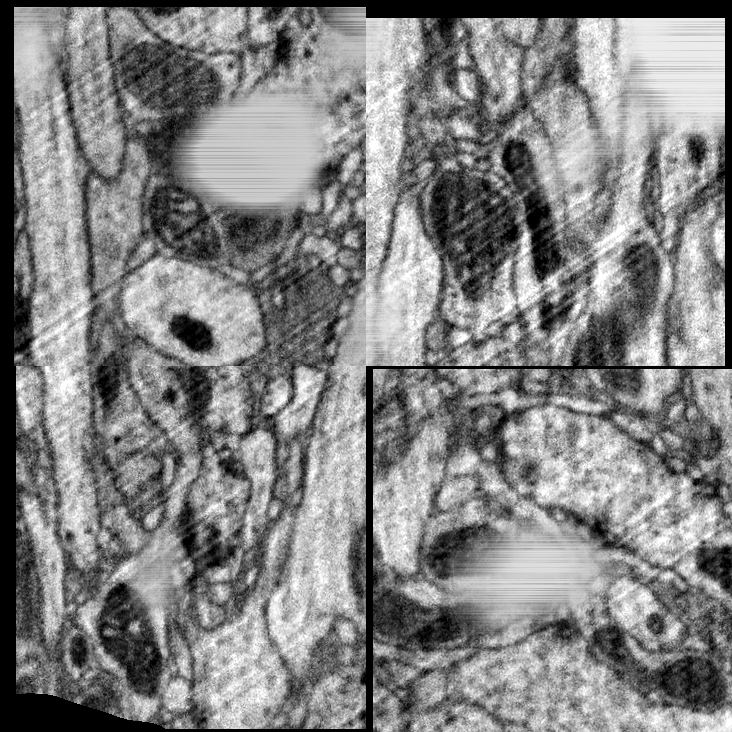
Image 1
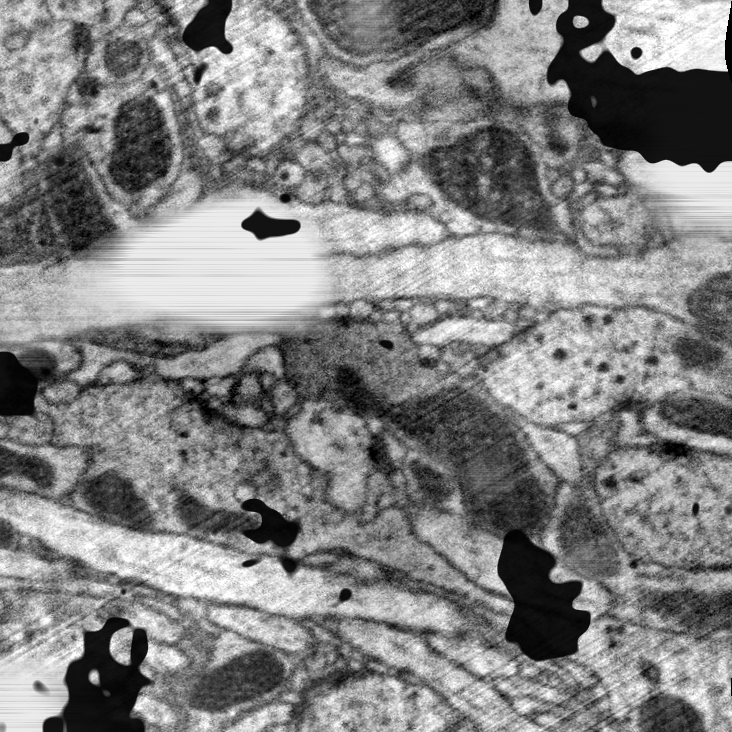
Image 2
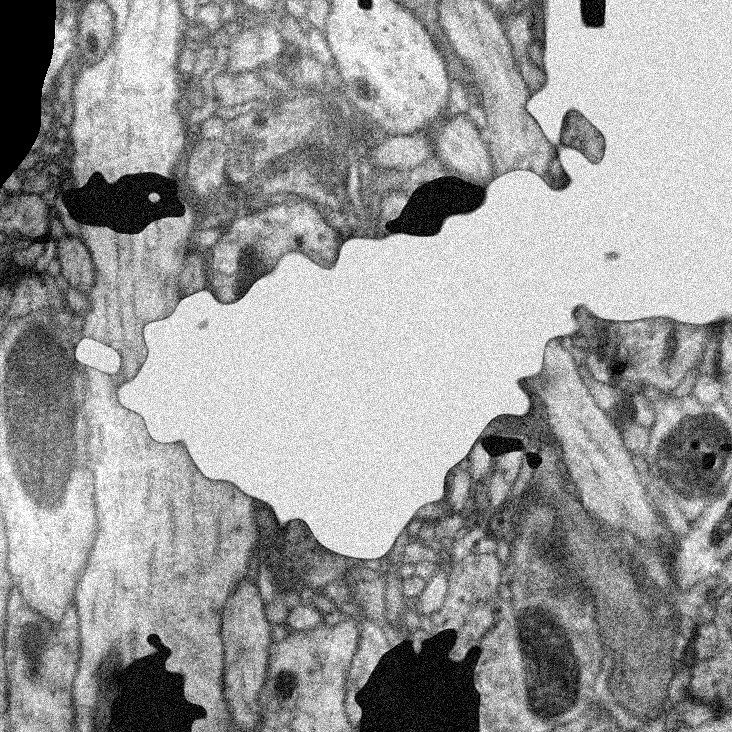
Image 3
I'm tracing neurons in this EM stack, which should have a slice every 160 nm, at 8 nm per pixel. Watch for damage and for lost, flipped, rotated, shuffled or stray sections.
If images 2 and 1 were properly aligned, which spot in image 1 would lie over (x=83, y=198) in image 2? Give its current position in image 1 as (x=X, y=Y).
(x=405, y=604)

